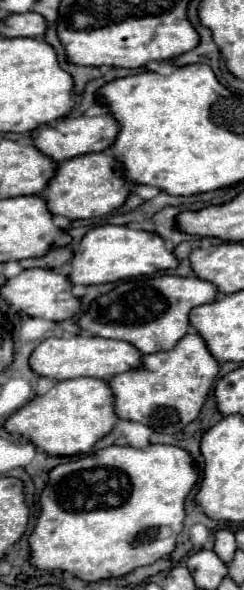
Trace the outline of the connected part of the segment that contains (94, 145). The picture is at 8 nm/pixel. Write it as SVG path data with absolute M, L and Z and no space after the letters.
M78 115L78 117L64 117L64 119L58 119L52 125L40 127L34 141L36 141L36 147L46 157L60 163L60 161L66 161L66 159L72 159L72 157L78 157L78 155L108 149L112 145L112 141L114 141L116 133L118 133L118 125L110 115L98 115L98 117Z

